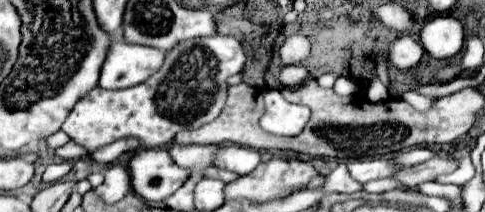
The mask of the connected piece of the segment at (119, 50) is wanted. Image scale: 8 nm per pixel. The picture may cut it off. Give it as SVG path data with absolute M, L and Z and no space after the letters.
M123 40L113 42L103 70L99 86L105 90L121 90L137 86L139 82L145 82L159 66L163 66L165 52L139 46L139 44L127 44Z

